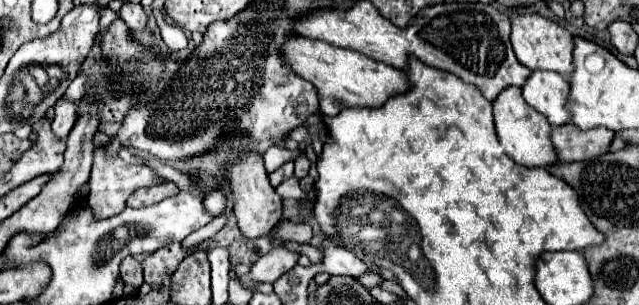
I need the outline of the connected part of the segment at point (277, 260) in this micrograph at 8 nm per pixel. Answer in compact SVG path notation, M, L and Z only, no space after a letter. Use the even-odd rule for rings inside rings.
M273 247L267 255L263 255L253 267L251 273L241 277L241 283L247 289L253 289L253 283L257 281L269 281L275 283L283 273L287 273L289 269L293 269L297 265L299 253L289 251L287 247Z

